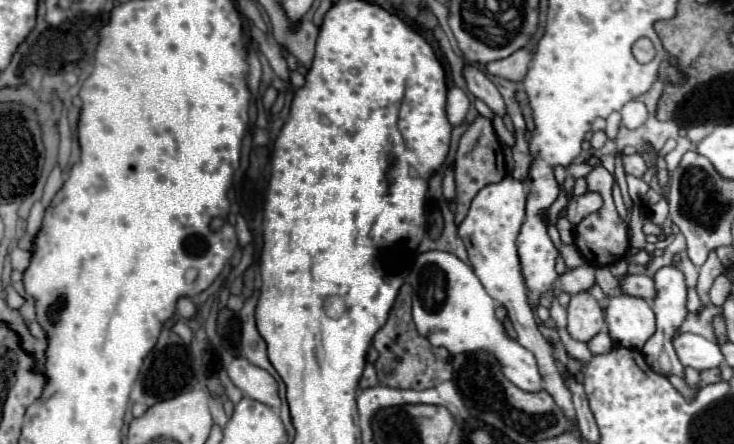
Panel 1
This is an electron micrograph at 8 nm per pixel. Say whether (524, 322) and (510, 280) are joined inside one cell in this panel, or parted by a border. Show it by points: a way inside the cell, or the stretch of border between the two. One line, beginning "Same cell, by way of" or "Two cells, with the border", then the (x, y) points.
Same cell, by way of (518, 301)

